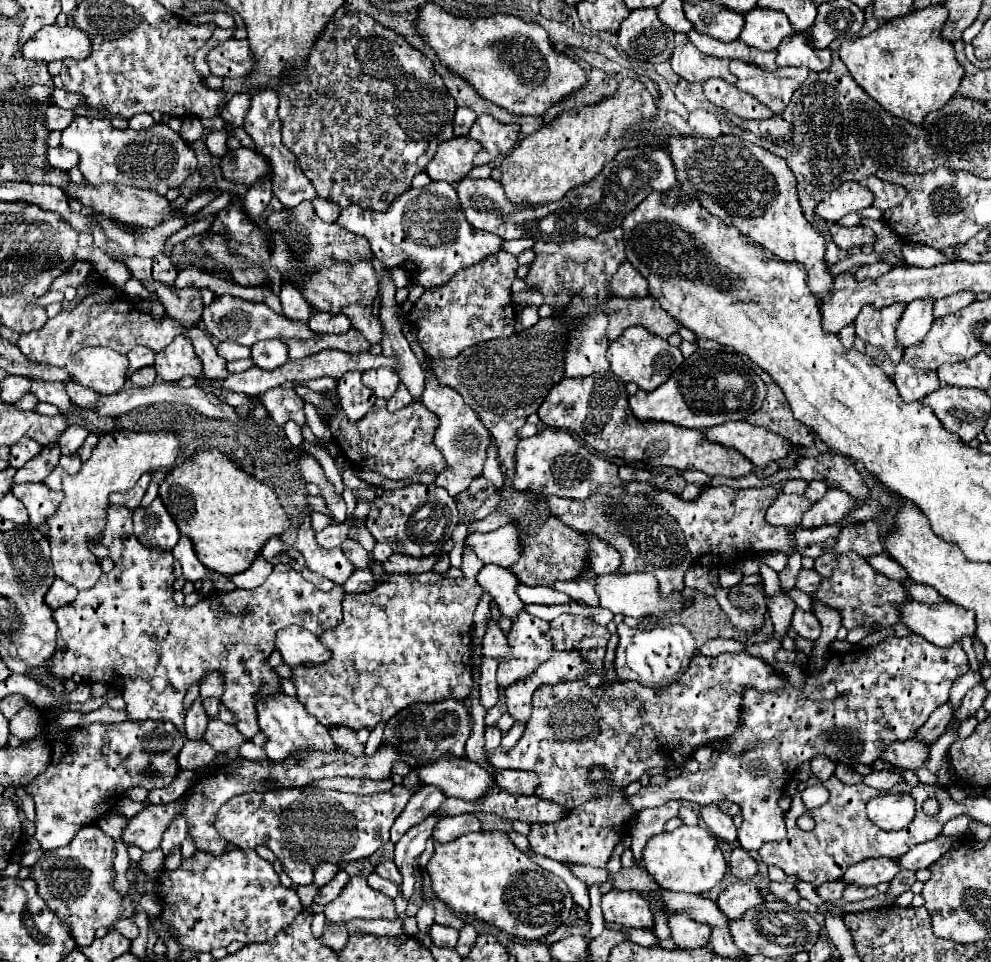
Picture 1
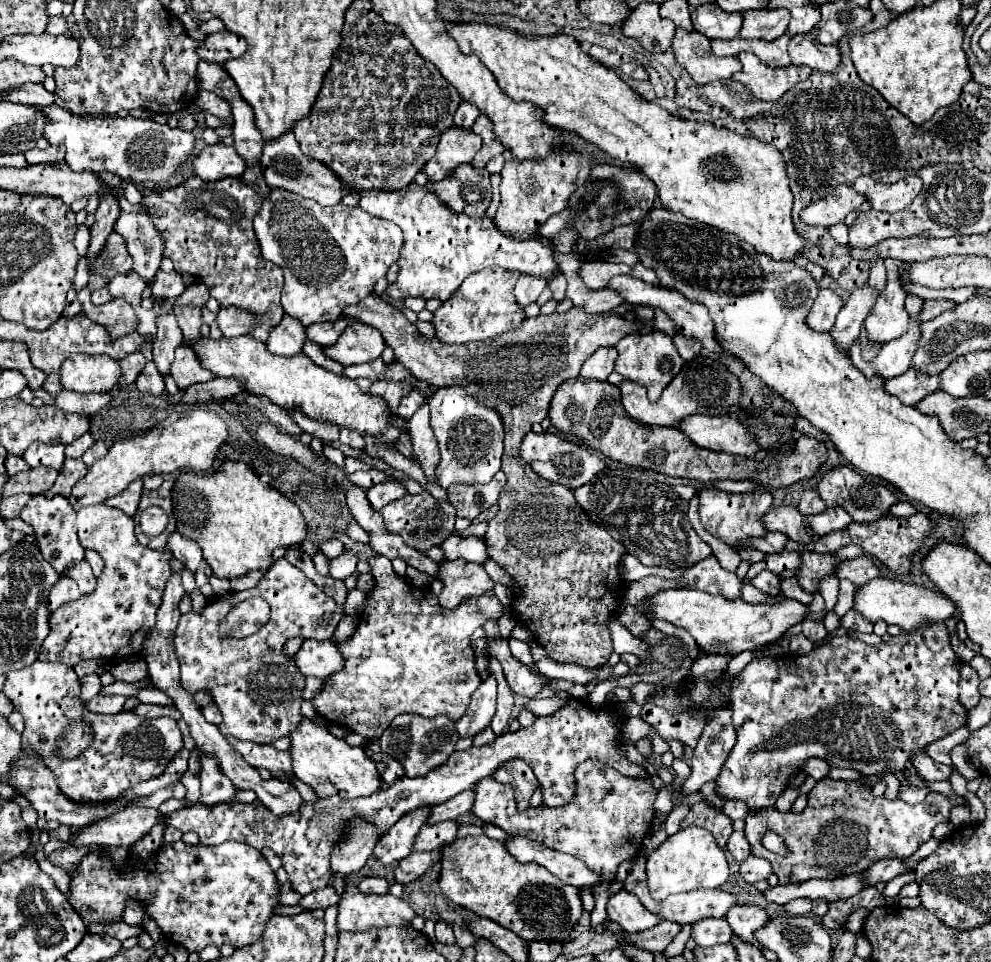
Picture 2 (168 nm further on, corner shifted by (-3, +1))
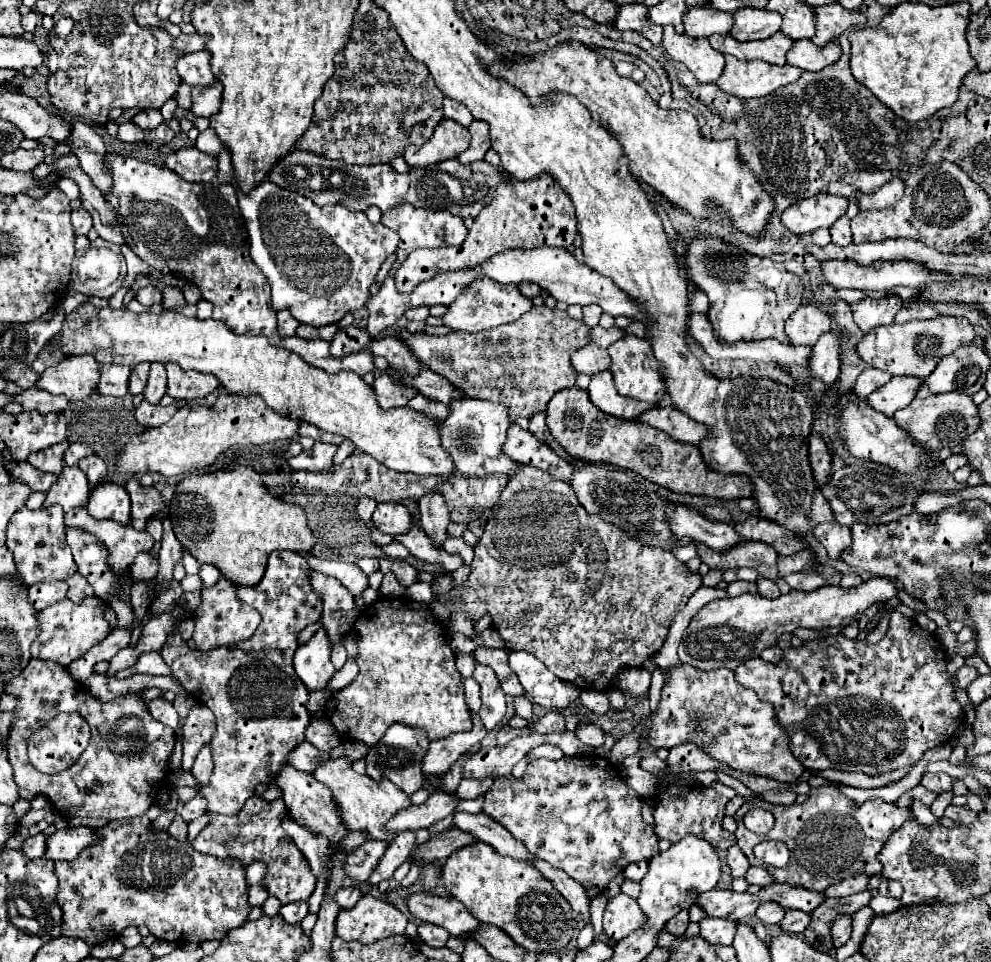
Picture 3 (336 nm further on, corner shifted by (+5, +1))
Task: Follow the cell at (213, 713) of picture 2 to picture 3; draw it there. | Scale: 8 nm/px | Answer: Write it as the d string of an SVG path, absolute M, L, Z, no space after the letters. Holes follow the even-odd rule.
M194 703L182 725L182 737L184 737L182 769L184 771L192 769L192 761L196 759L198 751L210 743L214 731L216 731L216 719L212 711L202 703Z

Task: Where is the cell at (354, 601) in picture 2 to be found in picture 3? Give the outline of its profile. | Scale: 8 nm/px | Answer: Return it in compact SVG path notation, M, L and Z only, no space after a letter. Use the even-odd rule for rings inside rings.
M320 629L308 643L300 645L294 657L294 669L300 677L300 681L310 689L310 691L320 691L326 689L332 675L334 675L334 665L330 661L330 641L324 629Z

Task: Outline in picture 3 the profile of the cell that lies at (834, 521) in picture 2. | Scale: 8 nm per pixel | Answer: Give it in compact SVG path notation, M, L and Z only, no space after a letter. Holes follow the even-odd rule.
M822 523L814 529L814 537L826 547L832 561L840 559L842 551L852 545L852 533L850 527L844 527L840 523Z

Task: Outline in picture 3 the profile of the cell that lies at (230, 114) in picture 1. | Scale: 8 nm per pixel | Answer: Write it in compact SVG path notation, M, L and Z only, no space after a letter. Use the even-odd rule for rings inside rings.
M214 81L208 87L192 87L192 113L200 117L210 117L220 107L222 85Z

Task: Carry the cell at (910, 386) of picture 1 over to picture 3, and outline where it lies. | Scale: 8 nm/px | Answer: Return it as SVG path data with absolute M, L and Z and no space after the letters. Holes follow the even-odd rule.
M892 377L884 387L876 389L866 401L872 409L892 417L894 411L906 407L918 393L922 379L918 377Z

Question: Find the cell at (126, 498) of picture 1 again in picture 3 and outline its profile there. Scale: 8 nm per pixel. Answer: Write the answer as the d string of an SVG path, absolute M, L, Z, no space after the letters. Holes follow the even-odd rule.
M104 483L92 489L86 511L94 519L114 519L122 525L130 525L130 501L122 485Z

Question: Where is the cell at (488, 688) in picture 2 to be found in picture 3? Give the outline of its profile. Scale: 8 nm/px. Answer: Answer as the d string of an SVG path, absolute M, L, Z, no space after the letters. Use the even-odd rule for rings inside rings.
M472 717L474 727L468 733L454 733L452 737L446 737L444 741L432 741L428 747L428 753L422 759L422 775L424 779L442 777L464 753L470 751L472 745L480 743L486 735L486 729L480 721L480 717Z

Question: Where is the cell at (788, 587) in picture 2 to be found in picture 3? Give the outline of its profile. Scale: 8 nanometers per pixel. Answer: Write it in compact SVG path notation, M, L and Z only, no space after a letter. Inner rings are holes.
M758 577L758 579L756 579L756 585L758 585L758 593L760 593L762 597L768 597L768 599L780 597L780 589L778 589L778 585L776 585L772 579Z

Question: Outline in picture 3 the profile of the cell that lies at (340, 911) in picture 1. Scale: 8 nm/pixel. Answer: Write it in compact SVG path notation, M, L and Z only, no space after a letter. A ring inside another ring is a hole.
M364 895L352 909L342 909L338 913L336 935L344 941L374 943L390 935L404 935L406 925L406 915L394 905Z

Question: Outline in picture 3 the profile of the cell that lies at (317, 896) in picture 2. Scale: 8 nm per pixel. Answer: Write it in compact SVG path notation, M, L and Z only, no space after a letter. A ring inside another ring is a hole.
M306 901L292 903L292 905L282 905L282 909L280 909L280 917L282 917L286 923L290 923L290 925L300 923L306 915L308 915L308 903L306 903Z

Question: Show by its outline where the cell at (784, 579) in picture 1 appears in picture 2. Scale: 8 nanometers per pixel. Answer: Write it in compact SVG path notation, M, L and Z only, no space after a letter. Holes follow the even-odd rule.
M762 571L752 579L752 585L756 589L770 593L770 595L780 595L780 583L782 583L782 577L774 571Z

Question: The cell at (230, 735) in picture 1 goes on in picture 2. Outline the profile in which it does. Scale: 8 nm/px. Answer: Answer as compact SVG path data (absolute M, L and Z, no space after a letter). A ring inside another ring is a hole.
M226 737L232 749L236 749L244 761L248 761L256 769L268 769L272 775L282 777L284 773L290 773L290 761L286 751L278 751L272 745L258 745L252 741L240 741L234 737Z

